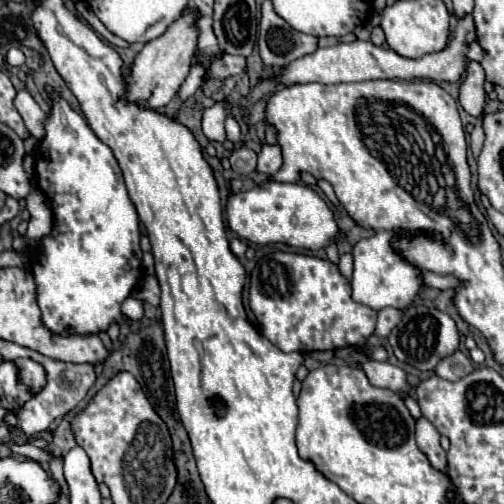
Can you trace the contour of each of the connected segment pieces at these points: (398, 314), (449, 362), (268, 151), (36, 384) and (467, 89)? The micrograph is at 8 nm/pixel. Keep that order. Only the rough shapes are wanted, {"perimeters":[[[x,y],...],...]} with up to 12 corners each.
{"perimeters":[[[400,309],[378,311],[374,335],[388,337],[402,319]],[[464,353],[442,359],[434,373],[458,381],[476,365]],[[262,145],[258,171],[274,175],[282,167],[280,145]],[[16,359],[20,381],[36,393],[46,383],[44,367],[32,359]],[[468,61],[460,103],[468,115],[482,115],[484,71]]]}

